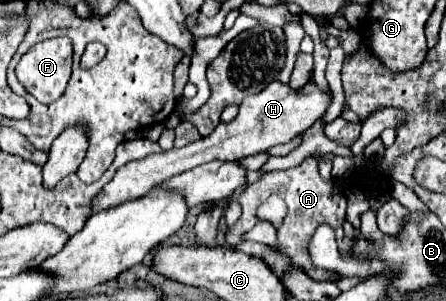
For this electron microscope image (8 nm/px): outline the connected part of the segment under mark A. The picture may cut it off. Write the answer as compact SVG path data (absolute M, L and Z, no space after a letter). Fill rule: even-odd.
M306 157L298 167L292 167L292 169L286 169L286 171L270 171L266 173L260 181L256 181L254 185L248 185L244 189L242 195L238 195L238 203L242 207L242 215L238 219L238 223L228 229L226 233L226 243L230 247L234 247L236 243L242 241L242 235L246 231L250 231L256 223L260 223L256 211L258 207L262 205L262 201L266 201L270 195L278 195L286 201L288 205L288 213L282 221L282 231L278 235L278 241L280 241L280 253L288 255L290 261L294 265L300 265L304 267L304 271L312 277L312 279L318 279L318 281L332 281L336 277L336 273L332 271L326 271L326 269L320 269L320 267L314 267L312 261L310 261L310 255L306 253L306 243L308 239L312 237L314 229L320 225L320 223L328 223L334 233L336 233L336 239L338 239L338 247L340 247L340 253L342 255L350 255L350 249L348 249L348 241L344 239L344 233L342 233L342 221L344 221L344 213L346 213L346 197L344 193L340 195L332 195L332 183L326 183L322 181L320 173L318 173L318 167L316 167L316 159L314 157Z

